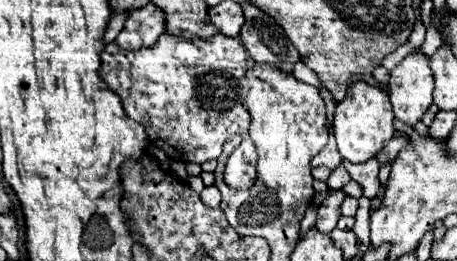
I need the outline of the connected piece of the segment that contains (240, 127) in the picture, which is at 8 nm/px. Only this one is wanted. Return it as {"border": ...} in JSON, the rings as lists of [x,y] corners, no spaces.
{"border":[[[162,34],[152,48],[142,50],[122,50],[122,48],[106,48],[100,54],[102,80],[122,98],[122,106],[126,114],[140,122],[146,128],[148,140],[166,152],[170,160],[176,162],[196,162],[204,164],[206,160],[214,160],[222,154],[222,144],[234,136],[248,136],[250,114],[244,104],[246,96],[246,80],[244,72],[248,68],[248,54],[242,46],[240,38],[228,38],[216,34],[212,38],[186,40],[174,34]]]}

